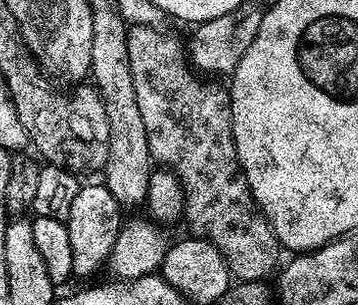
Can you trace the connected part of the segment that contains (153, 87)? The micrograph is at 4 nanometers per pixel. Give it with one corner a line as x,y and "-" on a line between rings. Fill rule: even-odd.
136,24
127,29
127,45
129,46
129,70
133,74
133,91
137,93
137,107
141,110
141,119
145,122
145,134
149,138
149,150
151,151
152,161
156,165
162,166
164,169
171,171
179,180
179,185
183,191
183,220
192,237
204,240
212,244
219,253
225,258
227,269
230,270
232,277
236,281
246,282
249,280
268,279
267,275
278,269
279,252
281,253
281,245
279,239
275,236
275,232
269,226
269,222
263,217
262,212
256,204
253,194
249,190
249,182
245,178
245,174
239,167
239,159
237,158
237,150
235,149
235,139
233,138
233,122
231,121
231,94
226,87
223,88
219,84
210,84
207,80
202,80
196,69
189,63
188,53
185,51
185,44
178,40
171,32
161,31
158,27
149,24

